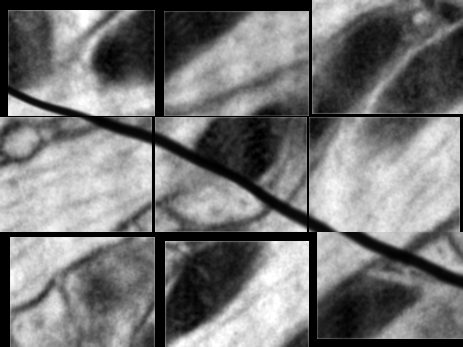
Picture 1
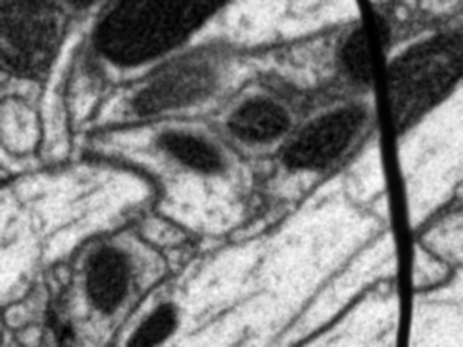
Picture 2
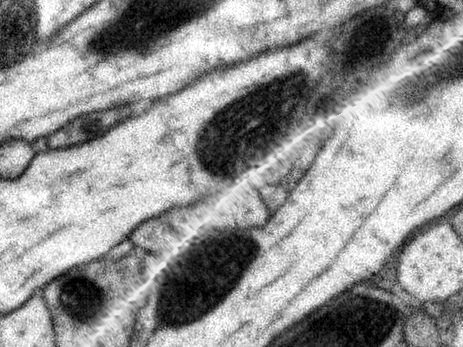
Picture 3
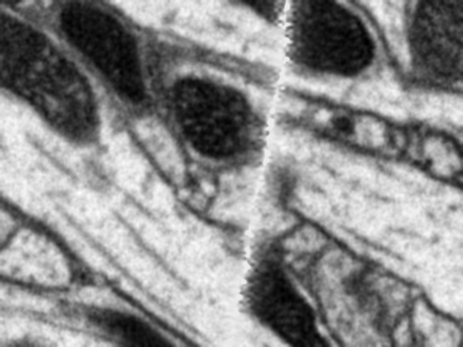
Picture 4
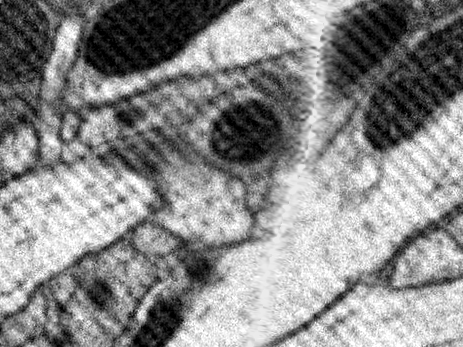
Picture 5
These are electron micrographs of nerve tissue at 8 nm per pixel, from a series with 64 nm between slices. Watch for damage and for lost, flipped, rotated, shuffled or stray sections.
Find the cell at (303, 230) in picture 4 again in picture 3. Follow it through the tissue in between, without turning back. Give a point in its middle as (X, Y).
(151, 235)

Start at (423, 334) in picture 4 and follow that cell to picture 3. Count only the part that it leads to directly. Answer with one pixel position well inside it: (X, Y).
(24, 338)

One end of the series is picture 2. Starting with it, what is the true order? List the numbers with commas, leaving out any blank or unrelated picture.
2, 5, 4, 1, 3

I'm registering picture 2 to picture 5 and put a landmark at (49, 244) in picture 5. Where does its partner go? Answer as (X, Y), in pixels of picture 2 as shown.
(57, 236)

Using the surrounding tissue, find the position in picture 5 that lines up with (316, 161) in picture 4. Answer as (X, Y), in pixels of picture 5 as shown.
(143, 160)

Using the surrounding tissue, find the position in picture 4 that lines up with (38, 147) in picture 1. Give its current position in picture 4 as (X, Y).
(424, 166)

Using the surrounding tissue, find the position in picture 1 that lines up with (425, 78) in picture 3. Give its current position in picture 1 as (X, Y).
(419, 96)

